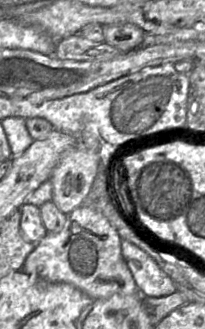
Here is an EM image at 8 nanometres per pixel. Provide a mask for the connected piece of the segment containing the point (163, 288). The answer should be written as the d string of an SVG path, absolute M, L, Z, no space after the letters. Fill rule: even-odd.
M121 240L121 252L143 297L162 297L177 291L173 280L137 246Z

